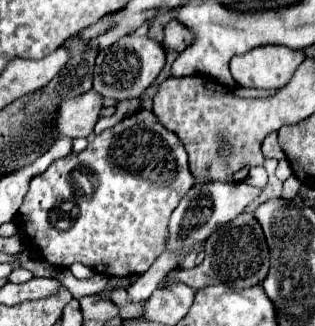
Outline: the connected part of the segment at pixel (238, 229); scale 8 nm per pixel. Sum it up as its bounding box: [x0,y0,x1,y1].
[164,213,270,291]

